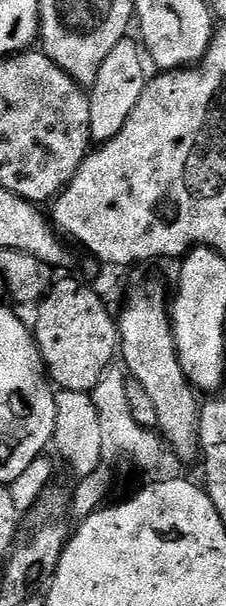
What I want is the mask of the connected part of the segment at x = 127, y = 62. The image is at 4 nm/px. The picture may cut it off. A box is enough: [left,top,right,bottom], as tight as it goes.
[88,38,147,145]

